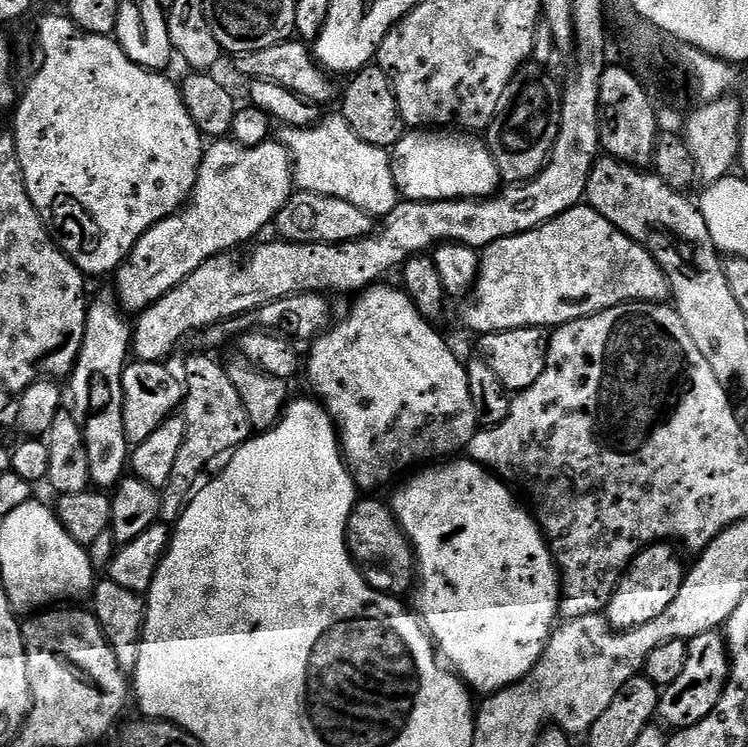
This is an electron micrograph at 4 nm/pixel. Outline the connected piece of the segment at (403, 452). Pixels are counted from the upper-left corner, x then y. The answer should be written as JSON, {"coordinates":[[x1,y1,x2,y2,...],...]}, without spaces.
{"coordinates":[[384,286,365,288,359,293,348,317,337,328,329,327,315,337,310,344,312,353,306,356,308,384,316,391,313,392,315,399,328,409,338,429,342,455,352,479,364,494,379,493,376,491,390,483,399,472,407,473,417,466,463,453,478,431,467,367,462,360,460,364,459,358,417,310,407,292,399,287,380,287]]}

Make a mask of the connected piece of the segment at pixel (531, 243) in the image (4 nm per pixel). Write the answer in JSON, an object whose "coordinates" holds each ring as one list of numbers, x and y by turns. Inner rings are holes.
{"coordinates":[[581,202,575,208,566,210,566,214,558,214,558,218,554,218,534,230,523,232,510,238,502,238,498,242,491,244,489,248,483,249,480,257,480,276,476,280,475,288,472,289,470,295,467,297,466,303,468,305,461,310,460,316,464,319,465,326,470,331,476,332,475,334,505,332,506,330,518,330,519,328,547,328,549,330,555,330,561,324,569,324,575,320,585,320,587,316,593,316,599,312,617,308,620,304,664,302,669,299,669,296,670,289,666,274,658,266,658,262,654,262,652,255,638,242,634,242,626,234,622,234,622,230,618,230,613,224,606,222,606,218,602,218,602,214,598,214,598,210,594,210,588,207,587,203]]}

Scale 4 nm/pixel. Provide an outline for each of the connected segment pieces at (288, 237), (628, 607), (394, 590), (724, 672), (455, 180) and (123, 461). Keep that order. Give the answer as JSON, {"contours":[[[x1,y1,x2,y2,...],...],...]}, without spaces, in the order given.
{"contours":[[[296,190,276,216,274,228,290,244,345,244,370,235,374,230,374,220,367,212,358,210,358,206,342,198]],[[668,542,649,544,641,550,639,556,633,558,606,609,613,628,633,630,646,626,648,622,654,622,658,614,663,614,674,598,678,598,678,590,686,575,686,564,680,561,679,554,672,548,675,547]],[[360,498,348,519,348,550,364,575,364,581,385,594,401,594,414,584,412,542,401,528,392,509,380,498]],[[719,631,698,634,698,638,687,641,686,666,678,682,663,689,658,709,658,720,665,729,692,728,702,722,718,706,724,688,728,685,730,657,725,637]],[[408,130,397,142,395,148,391,149,392,169,394,170,394,180,396,182,397,193,405,200,479,200,488,198,501,187,500,171,492,157,492,149,487,143,480,141,481,137,476,134,469,134,464,130]],[[100,300,89,303,88,321,84,327,82,350,78,354,76,364,72,367,70,383,72,383,72,405,70,411,78,422,82,438,86,444,86,459,90,464,92,484,100,490,112,490,124,479,130,464,130,445,124,429,124,387,122,378,124,369,130,363,133,325,127,324,125,313,115,303,107,304]]]}

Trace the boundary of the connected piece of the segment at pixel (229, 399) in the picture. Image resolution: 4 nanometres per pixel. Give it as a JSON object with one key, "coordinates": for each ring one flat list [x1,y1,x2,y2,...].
{"coordinates":[[200,354,204,356,192,356,184,364,182,371,182,383,184,385,184,399,182,401,182,415,186,434,182,438,182,450,178,450,178,458,174,458,174,470,170,470,170,478,167,486,160,492,160,520,172,526,182,518,186,506,206,486,219,476,221,470,234,458,234,454,250,438,248,419,246,418,246,406,242,406,242,398,238,398,238,390,230,378,228,368,220,365,215,360,215,355]]}

